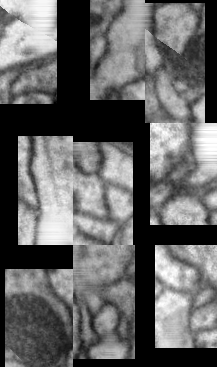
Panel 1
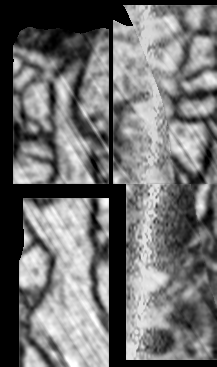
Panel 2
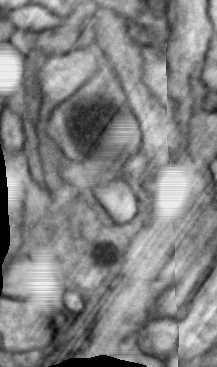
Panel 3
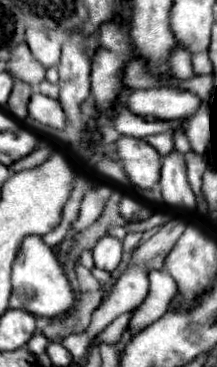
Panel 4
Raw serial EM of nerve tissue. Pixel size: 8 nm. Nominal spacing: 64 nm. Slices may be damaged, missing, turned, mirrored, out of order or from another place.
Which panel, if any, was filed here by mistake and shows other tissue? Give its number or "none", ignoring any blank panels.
none

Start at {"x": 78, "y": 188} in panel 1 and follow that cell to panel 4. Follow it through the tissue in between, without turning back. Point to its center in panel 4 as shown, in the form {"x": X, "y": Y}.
{"x": 24, "y": 66}

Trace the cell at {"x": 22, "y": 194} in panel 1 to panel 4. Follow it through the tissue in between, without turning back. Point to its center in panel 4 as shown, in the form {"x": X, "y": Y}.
{"x": 140, "y": 162}

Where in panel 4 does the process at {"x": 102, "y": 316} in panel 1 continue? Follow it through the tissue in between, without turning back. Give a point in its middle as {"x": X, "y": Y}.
{"x": 59, "y": 356}

